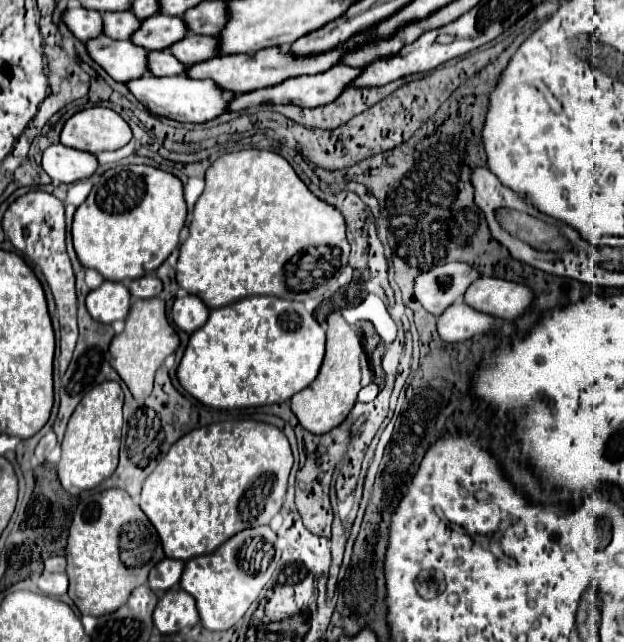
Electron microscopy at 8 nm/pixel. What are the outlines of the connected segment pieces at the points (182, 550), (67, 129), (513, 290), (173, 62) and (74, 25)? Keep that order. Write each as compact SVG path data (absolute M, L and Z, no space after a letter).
M256 420L218 422L184 434L168 454L158 462L156 470L146 478L140 508L156 528L168 558L190 560L200 554L214 552L236 532L270 524L282 508L288 474L292 468L292 452L286 436L272 424Z
M86 108L66 120L60 142L90 154L118 150L132 138L130 126L110 108Z
M482 276L466 290L464 300L466 304L478 308L480 312L516 320L518 316L526 314L532 308L534 292L524 284Z
M166 50L166 52L150 52L150 72L154 76L176 76L186 72L186 64L176 60L176 56Z
M70 8L70 10L66 10L64 12L64 22L72 30L72 34L82 42L100 36L102 30L104 30L102 14L98 14L94 10L86 10L86 8Z

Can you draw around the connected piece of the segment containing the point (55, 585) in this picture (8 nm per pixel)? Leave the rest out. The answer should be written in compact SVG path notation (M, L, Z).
M44 572L38 580L38 588L48 596L62 596L68 590L68 576L56 572Z

